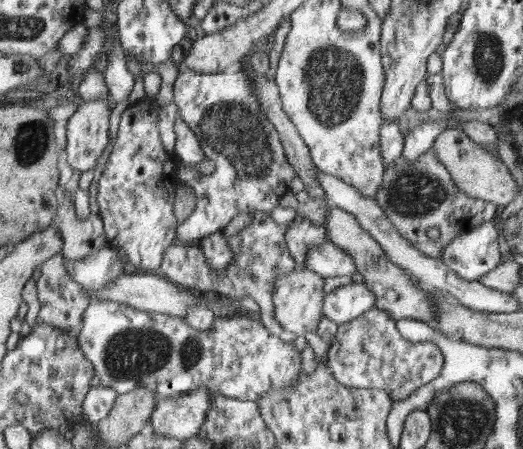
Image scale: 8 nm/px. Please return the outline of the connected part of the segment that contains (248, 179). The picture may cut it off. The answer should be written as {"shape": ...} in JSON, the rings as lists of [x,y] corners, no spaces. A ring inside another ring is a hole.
{"shape":[[[186,67],[178,71],[173,101],[178,106],[178,116],[198,137],[204,159],[214,164],[216,169],[210,175],[202,175],[200,171],[189,169],[187,166],[179,171],[179,181],[188,184],[194,190],[196,207],[186,220],[177,225],[176,245],[190,246],[190,243],[198,239],[222,232],[234,215],[241,211],[260,210],[270,213],[274,207],[282,207],[282,199],[286,199],[286,195],[294,191],[294,179],[298,179],[298,171],[294,170],[294,164],[290,163],[285,144],[281,143],[280,135],[275,131],[273,123],[262,112],[258,97],[253,91],[251,78],[248,71],[237,68],[216,74],[196,72]]]}

